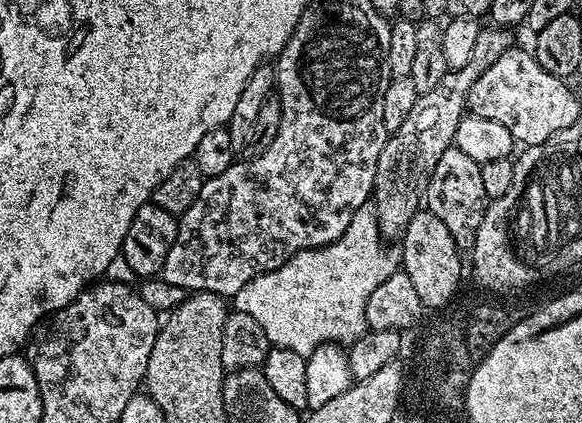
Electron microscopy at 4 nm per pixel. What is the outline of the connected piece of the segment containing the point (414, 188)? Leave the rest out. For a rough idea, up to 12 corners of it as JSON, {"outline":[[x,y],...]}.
{"outline":[[480,32],[464,67],[417,96],[376,168],[374,212],[399,238],[453,148],[470,87],[517,44]]}

